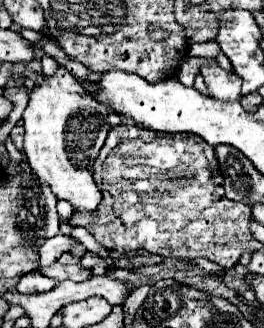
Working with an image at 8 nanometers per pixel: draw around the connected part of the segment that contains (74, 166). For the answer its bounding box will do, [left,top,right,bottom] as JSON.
[22,65,110,211]

